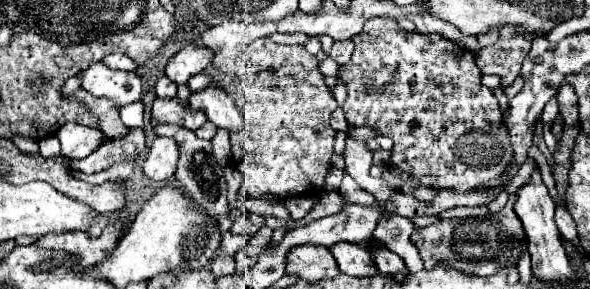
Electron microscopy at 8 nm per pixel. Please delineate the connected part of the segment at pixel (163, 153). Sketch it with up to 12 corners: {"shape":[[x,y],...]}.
{"shape":[[156,138],[142,170],[156,182],[176,172],[178,146],[172,138]]}

